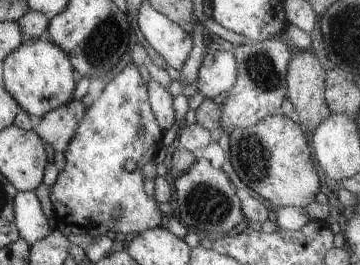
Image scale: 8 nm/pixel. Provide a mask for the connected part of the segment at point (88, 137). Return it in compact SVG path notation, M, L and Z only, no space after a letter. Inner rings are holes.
M130 62L110 80L99 98L86 108L74 138L63 150L65 167L59 172L56 184L50 188L50 200L58 222L86 229L91 229L94 225L104 225L111 232L129 234L129 237L159 227L164 215L160 212L154 195L145 190L146 178L142 174L142 167L155 158L162 138L162 129L158 126L149 103L147 85L137 66ZM114 210L122 212L118 220L112 218Z

